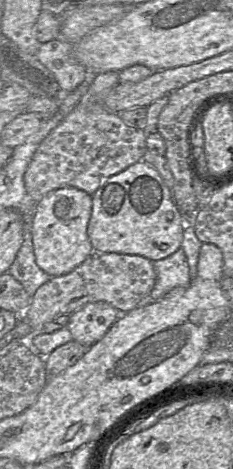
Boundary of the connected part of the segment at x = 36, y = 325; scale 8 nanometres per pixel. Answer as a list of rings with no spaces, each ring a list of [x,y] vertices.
[[[93,252],[70,273],[52,277],[31,297],[29,306],[19,314],[19,321],[27,322],[32,336],[48,322],[61,315],[71,315],[88,303],[106,302],[120,314],[147,304],[156,281],[153,262],[139,255]]]

